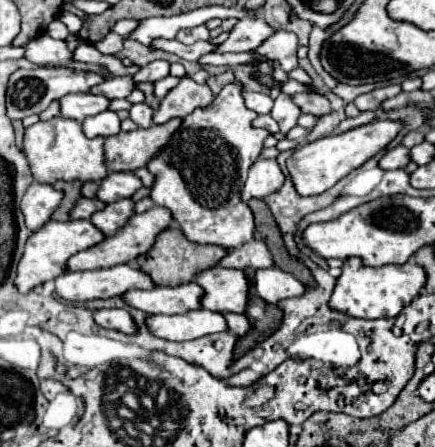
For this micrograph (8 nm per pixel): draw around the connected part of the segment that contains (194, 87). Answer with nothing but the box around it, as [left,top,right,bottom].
[153,75,213,123]

